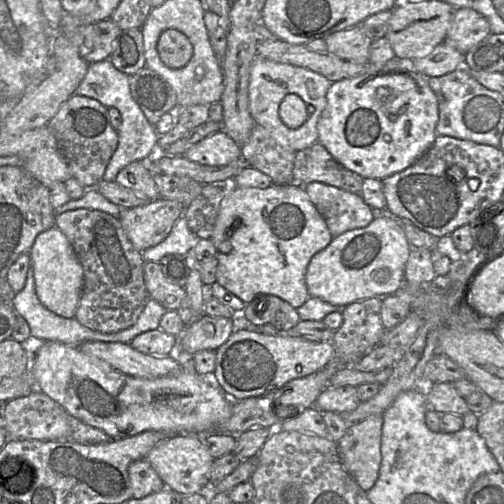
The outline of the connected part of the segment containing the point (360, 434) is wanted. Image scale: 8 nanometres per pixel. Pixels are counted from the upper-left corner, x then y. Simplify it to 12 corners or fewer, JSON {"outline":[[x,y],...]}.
{"outline":[[383,415],[337,441],[344,468],[364,492],[378,479]]}

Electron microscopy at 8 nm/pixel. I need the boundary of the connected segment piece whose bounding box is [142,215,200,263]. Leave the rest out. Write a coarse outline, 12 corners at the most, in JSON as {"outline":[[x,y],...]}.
{"outline":[[182,215],[169,235],[142,252],[158,263],[168,254],[190,256],[200,239]]}

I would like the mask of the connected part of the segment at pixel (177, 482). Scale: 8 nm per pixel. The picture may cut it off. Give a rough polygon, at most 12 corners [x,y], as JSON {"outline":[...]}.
{"outline":[[176,434],[145,459],[180,495],[205,491],[214,458],[203,435]]}

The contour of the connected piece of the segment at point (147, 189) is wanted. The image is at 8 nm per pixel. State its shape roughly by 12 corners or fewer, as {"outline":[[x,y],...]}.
{"outline":[[144,161],[124,167],[115,182],[151,201],[160,198]]}

